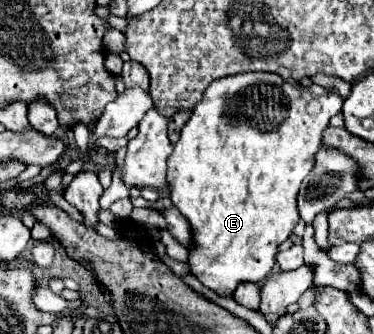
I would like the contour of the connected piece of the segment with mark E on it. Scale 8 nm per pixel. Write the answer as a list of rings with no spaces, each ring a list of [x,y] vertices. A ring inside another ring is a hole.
[[[255,71],[255,73],[239,73],[239,75],[231,75],[225,79],[217,79],[213,81],[207,91],[203,93],[203,99],[195,105],[191,119],[185,123],[185,127],[181,129],[181,137],[175,143],[173,153],[167,159],[169,165],[169,183],[171,183],[171,201],[173,205],[189,219],[191,227],[193,227],[193,249],[189,251],[189,269],[191,273],[209,289],[213,289],[219,295],[233,295],[235,287],[241,281],[253,281],[259,283],[263,279],[269,277],[271,269],[275,267],[275,255],[277,255],[277,245],[283,243],[289,233],[295,229],[297,221],[299,221],[299,211],[297,211],[297,193],[299,193],[299,185],[301,181],[309,175],[309,171],[315,165],[315,153],[321,145],[321,137],[325,127],[329,125],[329,119],[333,115],[337,115],[341,111],[343,99],[333,95],[333,93],[325,93],[315,97],[307,87],[299,85],[293,79],[283,79],[277,73],[265,73],[265,71]]]

